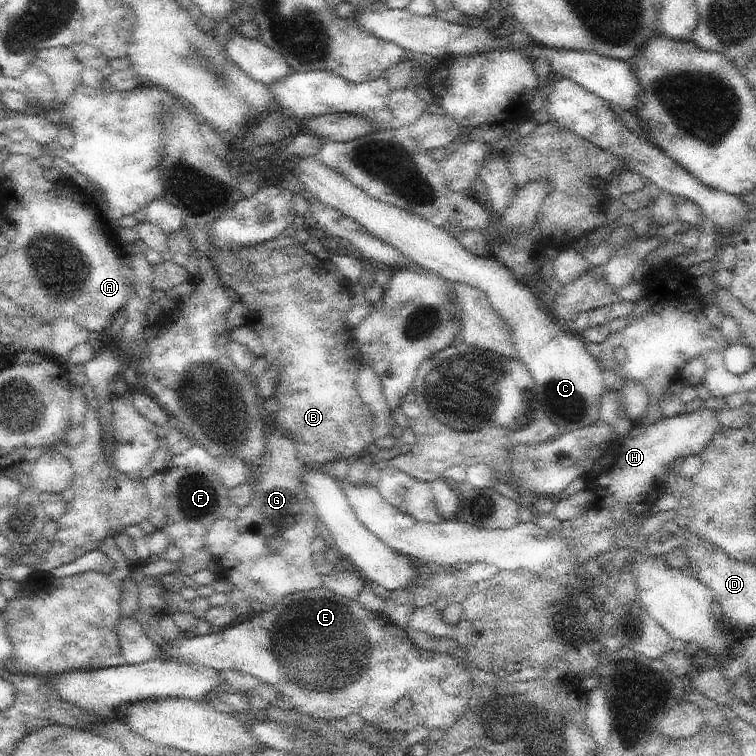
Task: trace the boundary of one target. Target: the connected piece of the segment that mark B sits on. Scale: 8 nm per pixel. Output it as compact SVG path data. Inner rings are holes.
M284 235L279 236L270 242L257 244L256 246L242 247L237 251L221 251L215 249L212 252L212 256L209 256L214 263L214 266L221 274L221 281L235 290L238 293L239 300L246 306L248 312L248 324L260 335L262 344L265 346L265 356L268 364L276 363L281 370L282 382L278 385L274 397L280 402L280 410L275 413L276 426L282 431L288 430L290 434L296 434L300 436L300 440L306 444L308 450L304 452L297 452L298 458L303 461L305 466L312 468L320 467L321 464L326 464L330 460L338 460L338 456L342 454L344 458L354 457L358 458L362 454L366 453L368 446L373 444L372 427L373 427L373 414L370 407L364 404L361 399L360 393L356 390L356 372L363 364L363 356L358 352L356 346L354 346L354 340L352 340L353 330L348 326L347 314L351 307L351 281L344 276L344 273L336 267L336 264L332 263L328 259L318 259L316 255L310 253L308 250L304 250L304 246L295 237L286 237Z

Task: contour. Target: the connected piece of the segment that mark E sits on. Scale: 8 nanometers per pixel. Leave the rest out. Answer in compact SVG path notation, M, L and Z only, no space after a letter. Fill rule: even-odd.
M322 586L320 588L309 590L306 592L297 592L296 594L287 594L284 599L277 602L270 610L263 613L253 613L248 618L240 619L237 624L229 627L224 627L221 632L210 633L202 636L195 634L186 635L181 640L166 643L162 648L163 658L165 660L176 661L177 663L188 663L196 667L210 667L222 671L228 669L231 671L241 672L242 674L251 674L258 677L266 684L272 684L278 693L284 694L290 698L294 708L302 713L305 718L312 723L320 718L328 721L336 721L345 719L352 713L359 714L367 724L376 724L382 732L394 732L394 730L408 732L417 726L427 727L429 730L434 728L449 728L461 717L461 714L466 710L466 704L472 697L474 685L470 673L462 665L458 664L454 658L444 656L442 662L432 662L432 653L427 650L414 646L410 640L406 630L401 629L391 619L389 613L379 614L373 613L365 608L357 600L346 598L345 596L336 596L335 592L328 590ZM402 699L410 699L412 710L404 717L397 717L395 713L395 704Z

